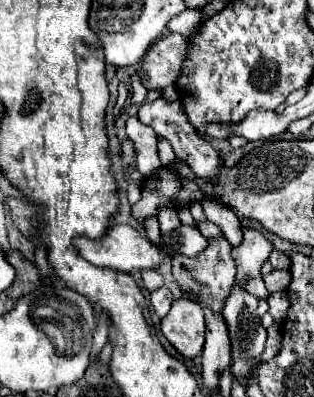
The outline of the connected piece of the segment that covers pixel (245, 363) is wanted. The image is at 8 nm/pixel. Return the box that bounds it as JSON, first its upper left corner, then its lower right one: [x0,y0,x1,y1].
[223,286,267,380]

